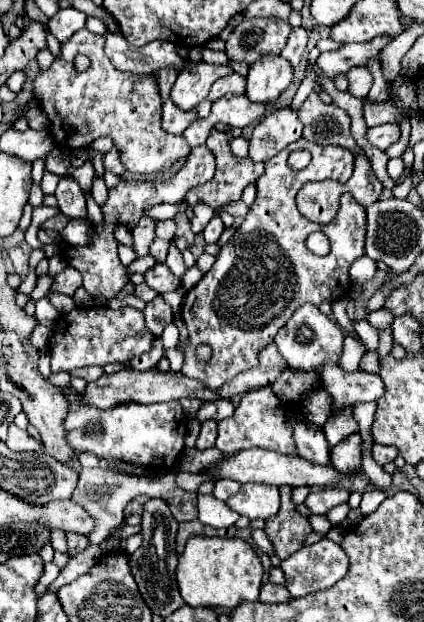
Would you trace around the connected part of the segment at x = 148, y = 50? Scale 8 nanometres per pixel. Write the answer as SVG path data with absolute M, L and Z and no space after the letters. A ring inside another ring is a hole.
M106 32L104 34L104 52L110 58L112 66L120 72L132 72L138 76L156 74L162 68L174 68L176 72L184 70L186 60L178 56L172 42L150 42L142 48L130 46L120 32Z

